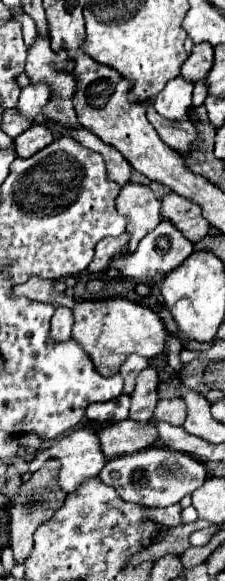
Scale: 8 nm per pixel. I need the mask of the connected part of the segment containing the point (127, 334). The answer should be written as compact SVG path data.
M110 298L76 302L72 336L78 344L82 344L82 348L86 348L102 376L114 376L120 372L120 366L130 354L144 356L148 360L162 354L168 332L158 314L150 308L124 298Z

